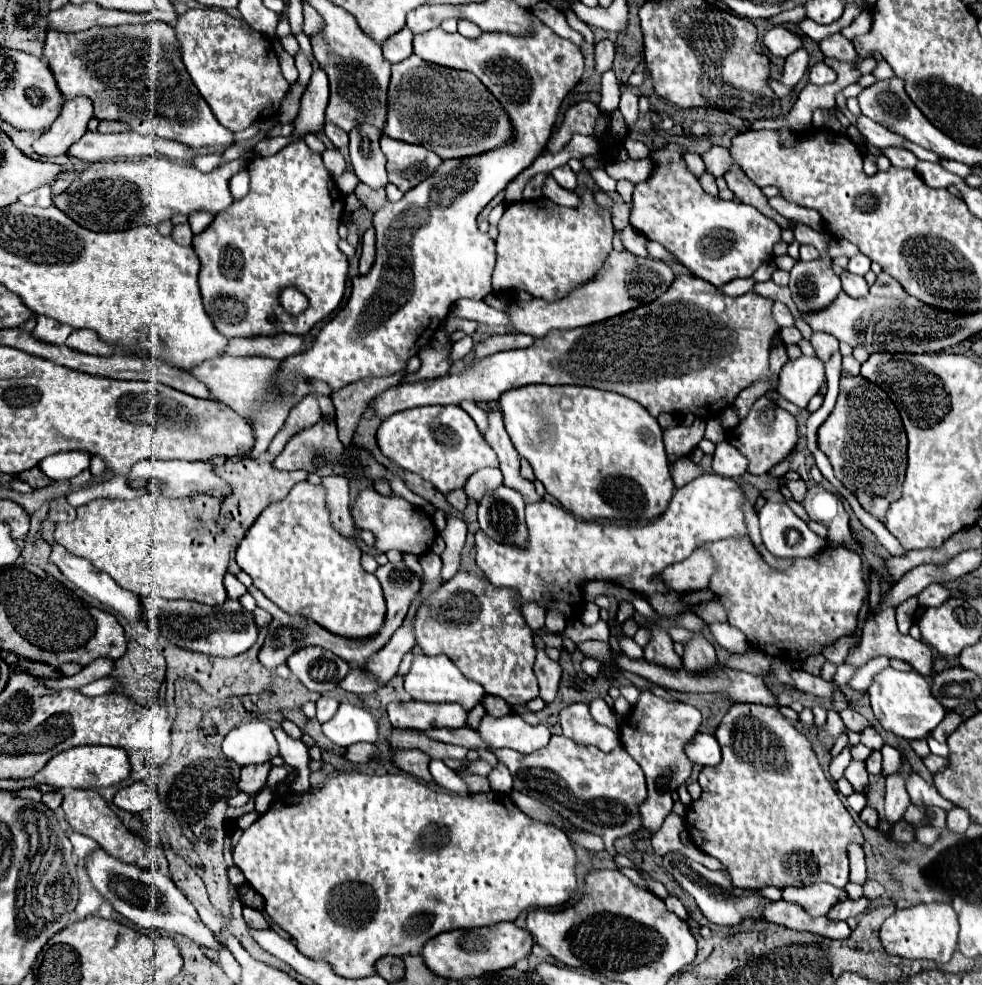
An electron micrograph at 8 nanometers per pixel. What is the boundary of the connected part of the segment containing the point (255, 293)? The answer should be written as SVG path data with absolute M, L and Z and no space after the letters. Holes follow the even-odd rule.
M298 140L298 142L292 142L288 144L286 148L282 148L280 152L276 152L274 156L256 156L248 162L246 166L248 174L250 174L250 192L242 198L242 200L236 200L232 206L228 206L226 210L222 210L214 222L200 234L194 236L194 250L196 254L200 256L200 262L202 262L202 268L200 268L200 294L202 294L202 302L204 302L204 310L206 314L212 318L216 330L220 334L224 334L226 338L232 338L232 336L238 336L238 338L250 338L250 336L274 336L274 334L280 334L280 332L286 332L286 334L296 334L296 336L306 336L310 332L310 328L320 322L322 318L328 318L340 304L342 296L344 296L344 284L346 284L346 274L348 274L348 258L340 252L338 248L338 226L340 226L340 214L344 210L344 194L338 190L338 186L334 184L332 176L328 174L328 170L324 168L324 162L322 162L322 156L312 152L304 140ZM288 286L294 286L298 288L308 300L310 300L310 306L306 312L294 316L294 322L292 322L292 316L278 304L278 294L288 288Z

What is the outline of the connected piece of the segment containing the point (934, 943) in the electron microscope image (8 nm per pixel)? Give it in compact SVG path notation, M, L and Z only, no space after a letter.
M918 904L906 910L894 912L882 926L880 926L880 942L886 954L900 956L908 960L932 960L932 962L948 962L956 952L956 938L958 938L958 918L950 904Z

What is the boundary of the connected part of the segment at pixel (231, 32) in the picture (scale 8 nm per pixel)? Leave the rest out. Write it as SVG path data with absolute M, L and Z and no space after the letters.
M220 8L188 10L174 28L188 74L224 128L246 130L256 120L266 120L268 112L278 112L290 84L280 72L270 38Z

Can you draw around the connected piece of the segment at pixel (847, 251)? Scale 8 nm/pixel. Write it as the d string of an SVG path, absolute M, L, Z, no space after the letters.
M832 238L828 247L828 253L832 259L838 256L851 258L852 256L859 254L859 249L856 245L847 240Z

